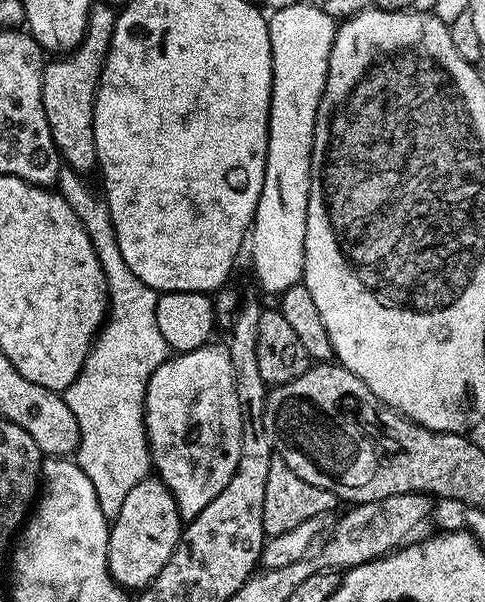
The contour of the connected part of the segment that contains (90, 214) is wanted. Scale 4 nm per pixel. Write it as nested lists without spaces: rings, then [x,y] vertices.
[[[65,166],[57,175],[55,188],[61,193],[67,206],[75,210],[75,218],[83,222],[83,230],[87,230],[87,238],[91,238],[105,275],[109,306],[105,322],[94,339],[93,347],[89,349],[80,374],[75,378],[73,385],[65,389],[63,395],[71,414],[75,414],[75,422],[79,422],[81,441],[77,444],[75,459],[83,474],[91,478],[91,486],[95,486],[99,510],[103,510],[105,519],[112,522],[119,510],[123,510],[123,501],[127,499],[127,494],[131,494],[133,487],[139,486],[139,482],[150,475],[149,437],[145,435],[145,391],[151,374],[155,374],[155,370],[159,370],[159,366],[163,366],[163,362],[169,359],[171,349],[163,339],[159,322],[155,318],[158,292],[141,281],[135,270],[131,270],[131,266],[127,266],[123,250],[119,250],[119,242],[115,238],[115,226],[111,222],[109,208],[98,193],[96,196],[89,189],[85,180],[88,179],[82,173],[74,172],[72,168]]]

